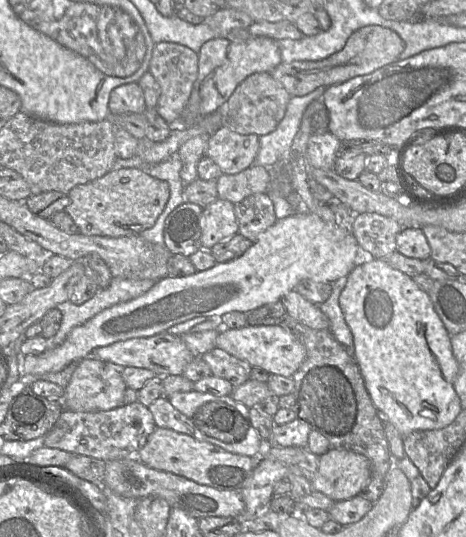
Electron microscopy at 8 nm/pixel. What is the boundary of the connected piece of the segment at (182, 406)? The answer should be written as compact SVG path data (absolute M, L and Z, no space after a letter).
M195 390L175 392L168 397L169 402L182 414L192 418L196 410L211 401L223 402L234 406L242 416L249 420L249 408L242 403L235 402L230 396L215 396L210 393L201 393Z

